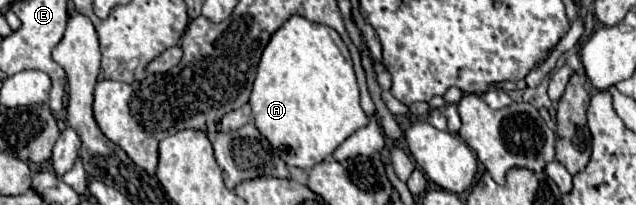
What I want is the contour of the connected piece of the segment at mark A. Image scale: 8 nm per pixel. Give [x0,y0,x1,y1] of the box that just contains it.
[250,16,368,168]

